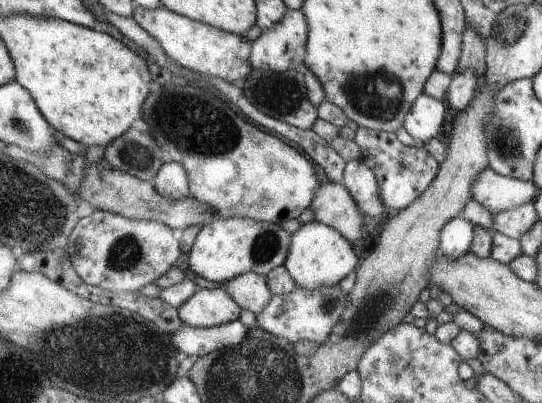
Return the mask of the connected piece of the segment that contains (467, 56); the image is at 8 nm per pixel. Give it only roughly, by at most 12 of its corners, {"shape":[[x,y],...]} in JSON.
{"shape":[[466,26],[456,71],[485,70],[483,40]]}

